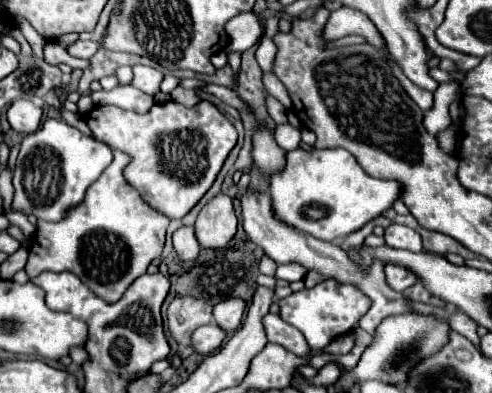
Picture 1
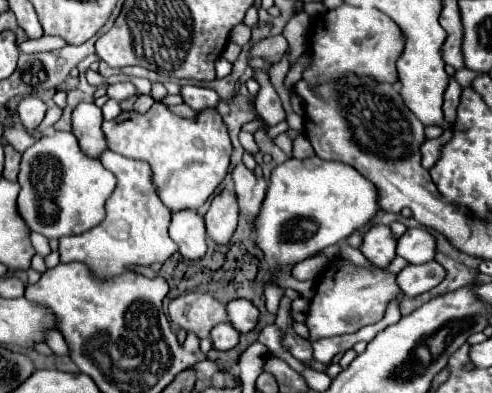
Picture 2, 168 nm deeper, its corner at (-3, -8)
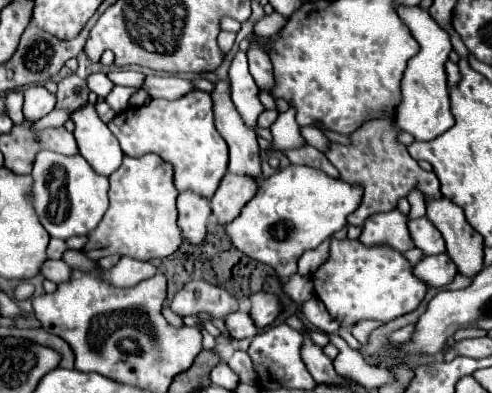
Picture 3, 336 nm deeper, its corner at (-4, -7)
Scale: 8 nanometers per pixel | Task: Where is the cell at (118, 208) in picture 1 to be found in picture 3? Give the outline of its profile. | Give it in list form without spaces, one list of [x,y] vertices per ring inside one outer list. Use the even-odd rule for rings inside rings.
[[[154,153],[142,155],[138,159],[124,157],[120,169],[110,175],[108,195],[110,195],[110,207],[108,207],[104,219],[100,221],[100,225],[88,235],[88,243],[82,249],[92,261],[98,261],[100,257],[106,257],[106,255],[120,255],[120,257],[126,255],[126,257],[134,257],[134,259],[158,259],[158,257],[172,255],[180,247],[182,231],[176,225],[178,189],[174,185],[174,171],[172,171],[170,163],[162,161]]]

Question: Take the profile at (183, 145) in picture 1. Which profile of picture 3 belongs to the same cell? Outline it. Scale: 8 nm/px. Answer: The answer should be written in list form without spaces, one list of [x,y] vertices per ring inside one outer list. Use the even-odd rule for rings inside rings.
[[[190,91],[174,101],[152,99],[138,109],[130,107],[112,119],[108,129],[120,141],[124,155],[142,157],[146,153],[156,153],[172,163],[178,191],[190,189],[210,199],[228,169],[228,145],[214,127],[212,97],[206,91]]]

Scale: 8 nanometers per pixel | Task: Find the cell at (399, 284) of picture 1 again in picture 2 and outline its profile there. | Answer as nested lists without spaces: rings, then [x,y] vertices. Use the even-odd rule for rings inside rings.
[[[435,260],[429,264],[407,264],[397,274],[397,284],[405,296],[419,296],[431,288],[435,288],[445,278],[443,266],[439,266]]]

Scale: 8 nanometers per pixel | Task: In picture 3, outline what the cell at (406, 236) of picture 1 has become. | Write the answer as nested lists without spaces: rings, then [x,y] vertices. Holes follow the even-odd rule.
[[[426,217],[412,219],[408,223],[408,227],[410,227],[416,247],[420,247],[426,255],[438,255],[444,251],[442,233],[434,227],[434,223],[430,223],[430,219],[426,219]]]

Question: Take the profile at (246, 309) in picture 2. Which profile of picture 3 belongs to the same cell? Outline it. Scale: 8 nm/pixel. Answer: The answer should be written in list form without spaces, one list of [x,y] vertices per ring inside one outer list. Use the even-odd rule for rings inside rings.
[[[258,291],[250,299],[252,299],[250,317],[254,319],[258,329],[264,329],[264,327],[272,325],[276,321],[276,317],[282,313],[282,301],[274,293]]]

